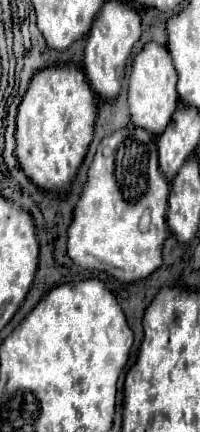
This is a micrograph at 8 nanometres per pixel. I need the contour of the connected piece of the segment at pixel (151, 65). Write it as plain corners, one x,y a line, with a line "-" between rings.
148,42
134,56
132,72
128,78
128,108
132,124
152,134
160,134
172,120
176,106
178,106
178,92
176,92
176,70
172,58
164,46

